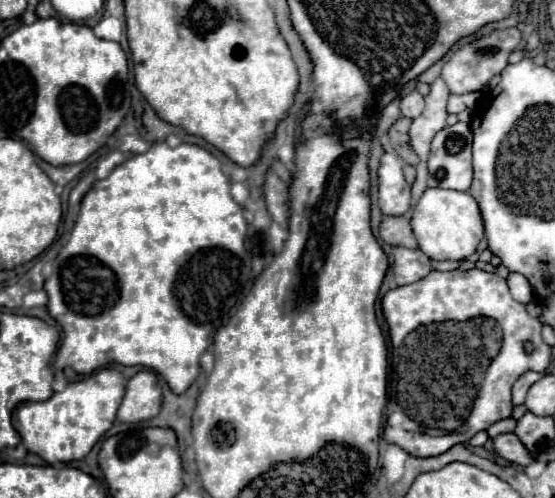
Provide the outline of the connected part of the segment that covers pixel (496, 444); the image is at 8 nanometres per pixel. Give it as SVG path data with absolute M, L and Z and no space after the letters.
M503 433L497 435L493 439L493 449L497 455L501 455L503 459L507 459L509 463L517 463L521 467L527 467L529 463L533 463L529 451L525 449L525 445L515 437L515 433Z

